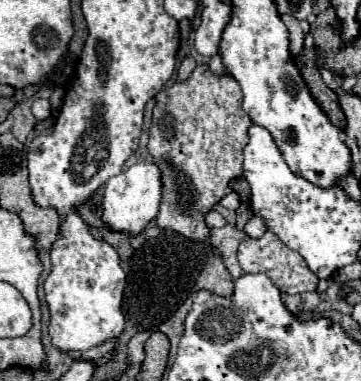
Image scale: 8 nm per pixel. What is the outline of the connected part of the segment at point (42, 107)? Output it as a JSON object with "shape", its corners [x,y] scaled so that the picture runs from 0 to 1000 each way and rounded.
{"shape":[[[100,260],[89,270],[89,297],[105,318],[122,318],[127,307],[139,307],[139,270],[127,260]]]}

